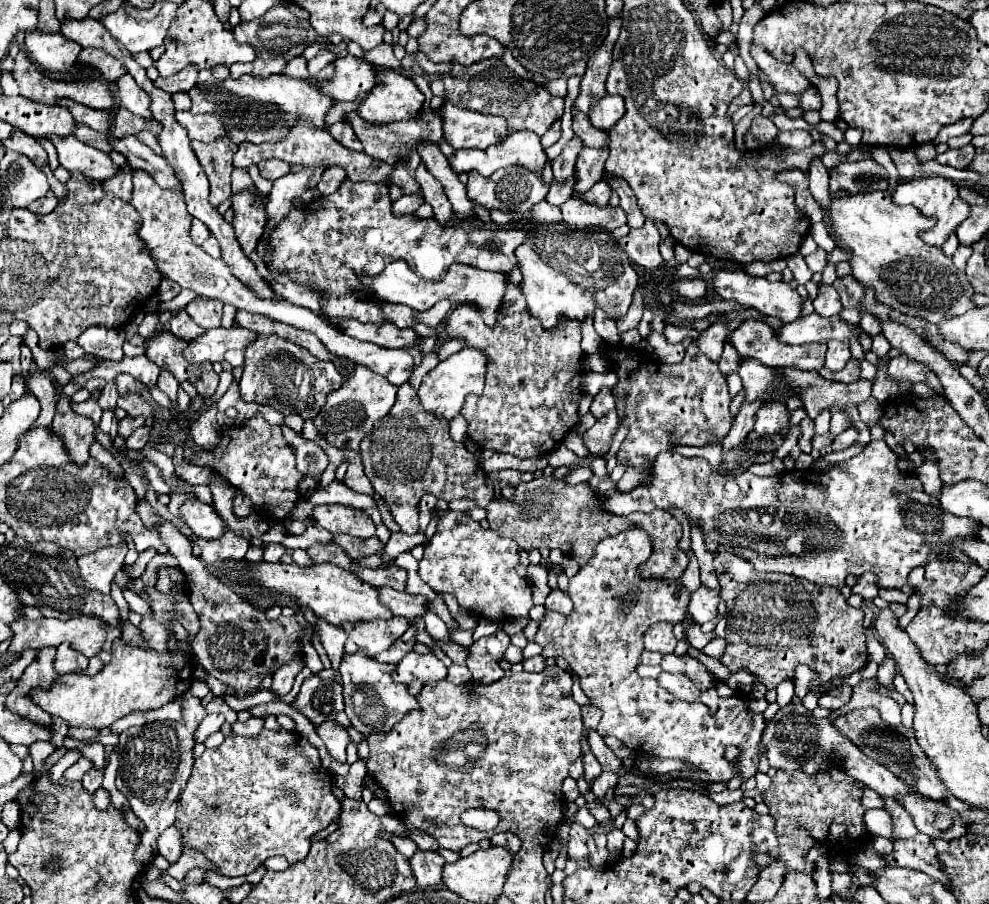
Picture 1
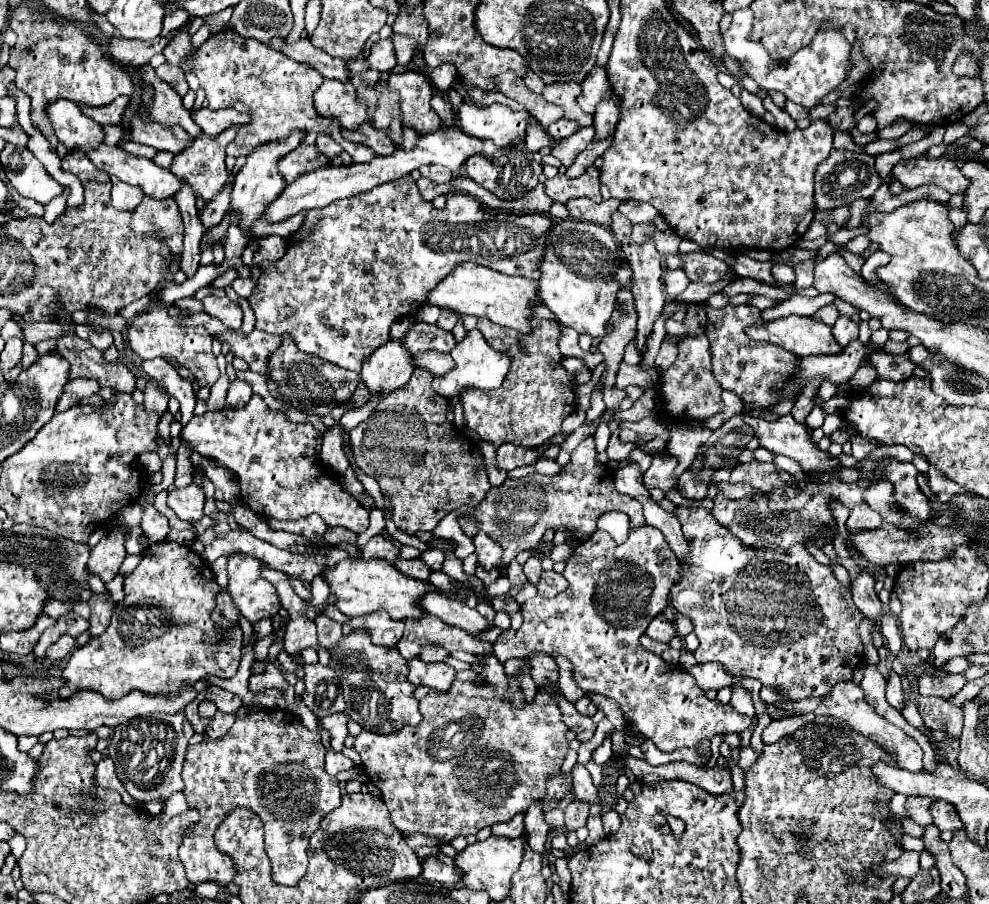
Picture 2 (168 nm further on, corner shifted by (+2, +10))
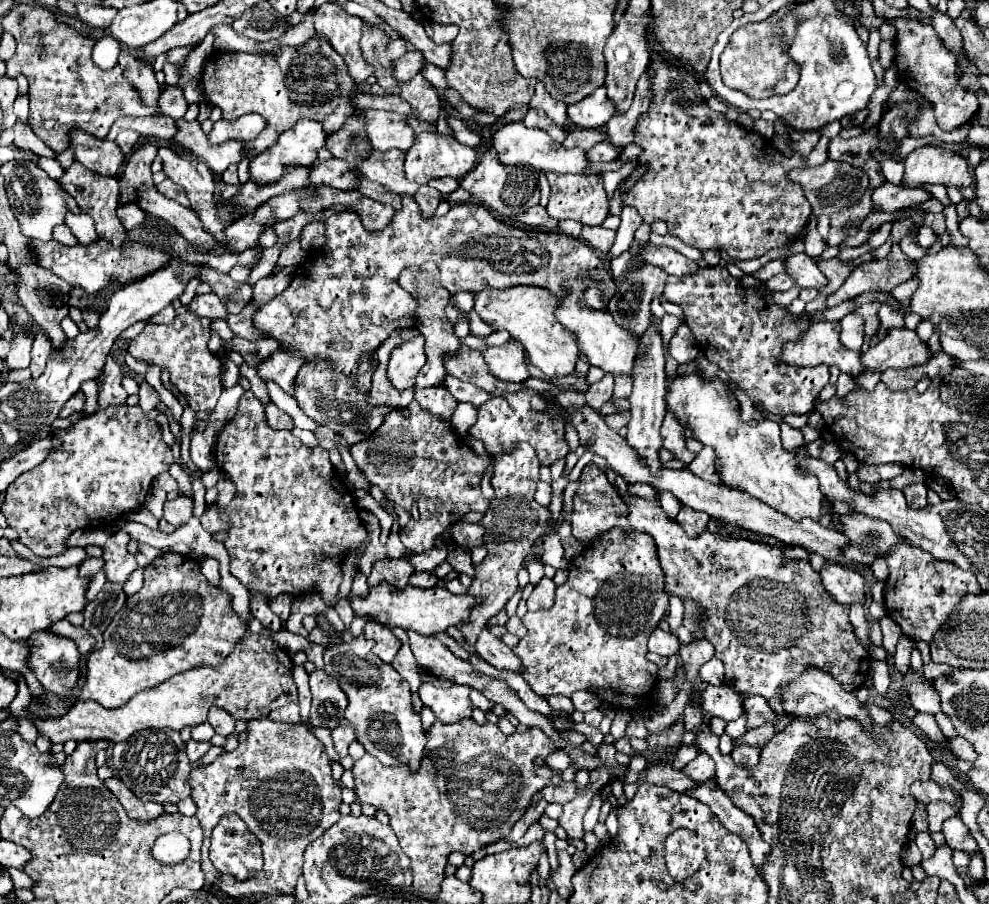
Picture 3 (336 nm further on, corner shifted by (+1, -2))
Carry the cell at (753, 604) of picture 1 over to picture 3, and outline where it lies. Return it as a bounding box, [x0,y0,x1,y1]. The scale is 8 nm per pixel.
[627,497,871,715]

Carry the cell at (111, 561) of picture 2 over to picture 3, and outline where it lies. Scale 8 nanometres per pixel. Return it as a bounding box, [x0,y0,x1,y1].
[103,531,137,585]

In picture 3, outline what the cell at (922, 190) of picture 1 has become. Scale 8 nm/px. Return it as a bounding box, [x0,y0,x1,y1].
[903,147,973,189]

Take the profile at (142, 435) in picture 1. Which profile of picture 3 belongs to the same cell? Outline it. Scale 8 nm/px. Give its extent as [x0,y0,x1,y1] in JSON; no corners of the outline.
[139,383,159,415]

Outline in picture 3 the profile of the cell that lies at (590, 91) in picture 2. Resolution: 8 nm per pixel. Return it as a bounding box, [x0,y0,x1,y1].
[567,87,615,129]

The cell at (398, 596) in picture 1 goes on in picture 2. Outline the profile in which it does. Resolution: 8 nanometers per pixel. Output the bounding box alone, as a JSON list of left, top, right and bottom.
[420,593,494,635]

